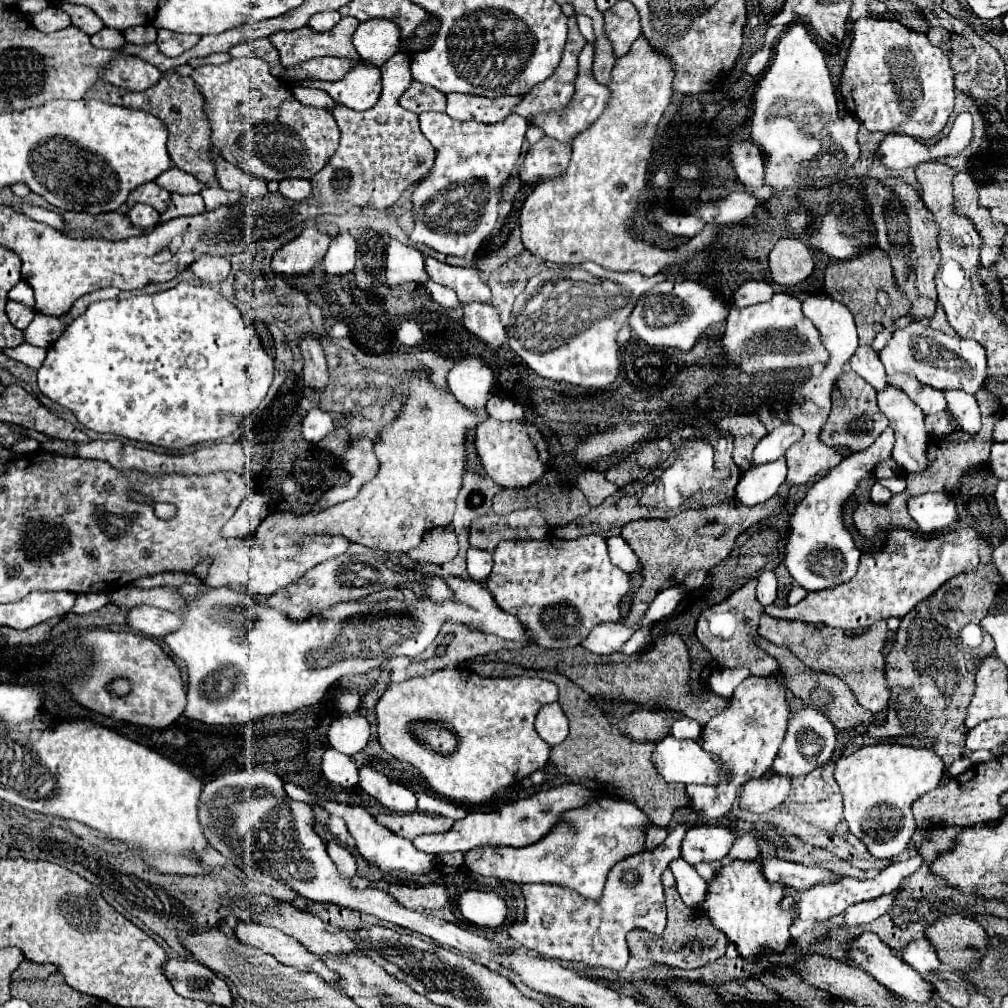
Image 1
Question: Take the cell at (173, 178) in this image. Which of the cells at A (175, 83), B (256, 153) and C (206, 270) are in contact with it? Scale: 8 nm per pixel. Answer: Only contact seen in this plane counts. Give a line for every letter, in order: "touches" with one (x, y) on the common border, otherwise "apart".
A: touches (191, 174)
B: apart
C: apart

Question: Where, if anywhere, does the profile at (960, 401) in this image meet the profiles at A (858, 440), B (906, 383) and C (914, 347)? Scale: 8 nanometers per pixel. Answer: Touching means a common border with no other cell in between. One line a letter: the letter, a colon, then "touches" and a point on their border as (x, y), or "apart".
A: apart
B: touches (946, 401)
C: touches (960, 390)

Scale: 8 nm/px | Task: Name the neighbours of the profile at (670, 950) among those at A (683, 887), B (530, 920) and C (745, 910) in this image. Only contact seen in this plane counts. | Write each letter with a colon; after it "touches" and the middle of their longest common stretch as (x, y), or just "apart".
A: touches (683, 901)
B: touches (645, 930)
C: touches (714, 924)

